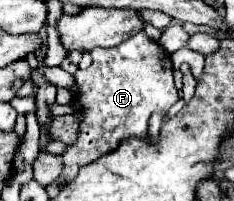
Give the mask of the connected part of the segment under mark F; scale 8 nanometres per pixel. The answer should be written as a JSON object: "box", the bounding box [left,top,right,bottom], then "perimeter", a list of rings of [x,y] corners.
{"box":[60,31,180,181],"perimeter":[[[144,31],[114,49],[96,47],[90,55],[92,65],[74,73],[74,81],[80,87],[80,93],[74,99],[80,107],[82,127],[76,145],[70,145],[62,155],[64,171],[60,179],[66,181],[72,181],[80,167],[118,149],[118,145],[130,135],[146,135],[150,115],[154,111],[168,111],[180,99],[180,91],[174,87],[172,79],[174,67],[170,55]]]}

